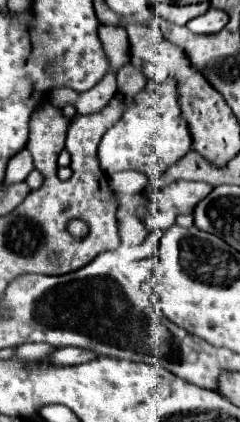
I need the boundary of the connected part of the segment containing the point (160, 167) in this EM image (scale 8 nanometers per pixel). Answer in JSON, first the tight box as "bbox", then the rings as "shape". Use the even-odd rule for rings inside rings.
{"bbox":[98,80,192,181],"shape":[[[148,80],[146,89],[134,99],[126,101],[122,117],[104,133],[98,145],[98,159],[102,171],[108,175],[136,169],[144,171],[150,181],[160,181],[162,173],[188,151],[192,151],[192,139],[184,121],[180,119],[174,83],[166,81],[164,85],[156,85],[154,81]]]}

